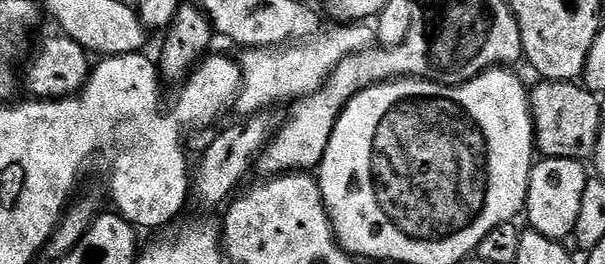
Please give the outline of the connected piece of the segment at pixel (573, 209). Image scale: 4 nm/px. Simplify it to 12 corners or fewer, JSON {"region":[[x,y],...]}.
{"region":[[542,158],[530,173],[529,229],[555,240],[573,234],[588,170]]}

